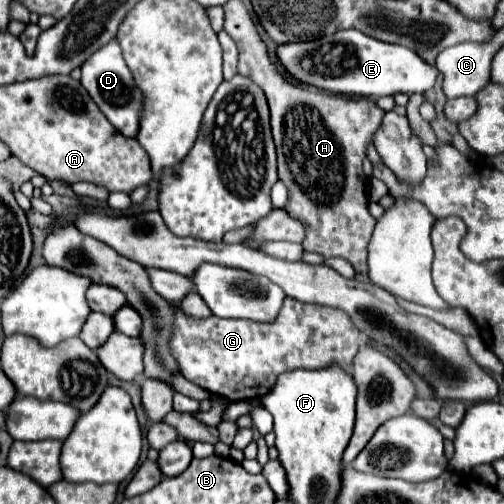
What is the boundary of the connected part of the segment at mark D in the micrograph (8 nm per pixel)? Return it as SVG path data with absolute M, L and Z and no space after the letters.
M111 40L107 46L97 50L93 56L85 60L81 66L81 84L89 92L89 96L95 100L95 104L103 110L107 120L129 138L137 136L139 130L139 116L141 116L141 92L135 88L135 82L129 74L129 68L125 66L125 60L121 56L121 48L117 46L117 40Z

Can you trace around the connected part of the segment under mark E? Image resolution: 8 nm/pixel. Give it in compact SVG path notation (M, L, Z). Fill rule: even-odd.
M339 30L319 40L279 46L277 56L281 64L299 82L315 84L317 88L333 94L349 94L349 96L381 98L399 92L405 94L427 92L435 86L439 74L439 70L433 64L427 64L413 50L399 44L375 40L371 36L361 34L359 30Z

